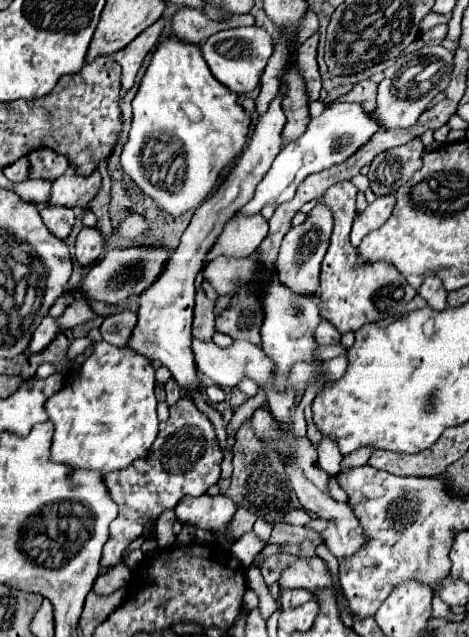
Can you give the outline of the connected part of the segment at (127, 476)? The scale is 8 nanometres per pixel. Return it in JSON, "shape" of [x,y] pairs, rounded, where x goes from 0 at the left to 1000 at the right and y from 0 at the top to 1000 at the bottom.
{"shape":[[[394,623],[360,645],[365,655],[356,664],[339,667],[339,683],[322,699],[322,711],[305,724],[288,724],[288,730],[275,730],[254,743],[228,743],[224,749],[224,765],[254,793],[254,808],[237,821],[237,840],[220,859],[215,887],[224,890],[258,881],[262,865],[305,837],[305,824],[318,815],[335,815],[348,799],[369,799],[390,777],[433,777],[471,749],[475,711],[441,651]]]}

